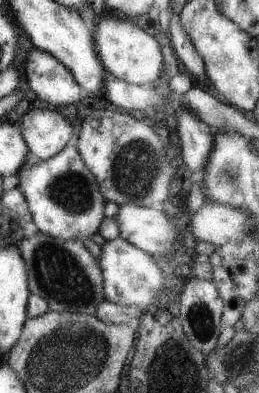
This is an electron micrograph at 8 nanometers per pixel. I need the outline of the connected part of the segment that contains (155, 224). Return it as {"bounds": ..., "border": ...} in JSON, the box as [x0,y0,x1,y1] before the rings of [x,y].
{"bounds":[115,203,175,257],"border":[[[127,203],[118,207],[115,221],[119,225],[119,237],[128,241],[130,245],[137,247],[140,251],[149,254],[151,257],[163,257],[169,251],[173,251],[175,245],[175,225],[168,215],[165,215],[157,207],[137,206],[135,203]]]}

